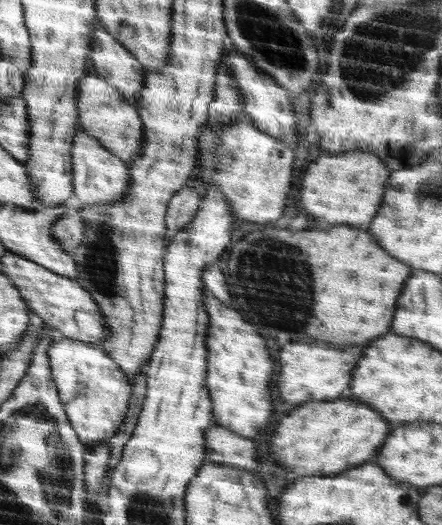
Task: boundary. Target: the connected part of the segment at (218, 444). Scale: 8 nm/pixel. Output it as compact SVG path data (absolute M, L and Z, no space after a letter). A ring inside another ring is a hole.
M217 425L208 427L204 431L204 438L205 462L237 465L247 469L257 467L257 449L253 441Z

